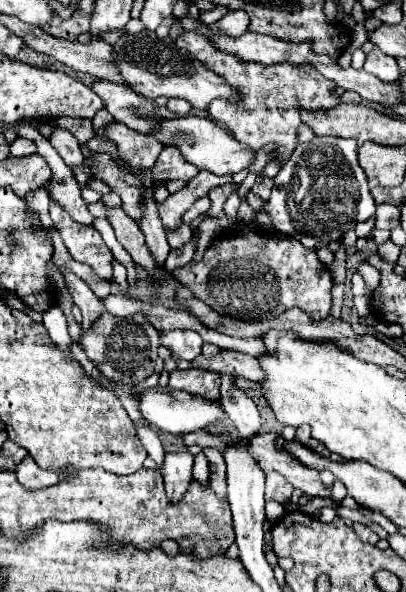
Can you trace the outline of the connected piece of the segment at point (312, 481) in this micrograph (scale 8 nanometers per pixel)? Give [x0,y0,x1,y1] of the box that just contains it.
[251,432,333,500]

